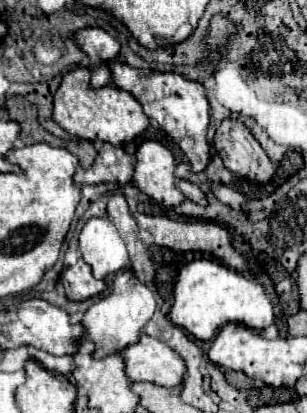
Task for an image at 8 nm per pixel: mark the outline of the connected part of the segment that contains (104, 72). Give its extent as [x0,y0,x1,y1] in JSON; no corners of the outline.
[75,27,121,89]

